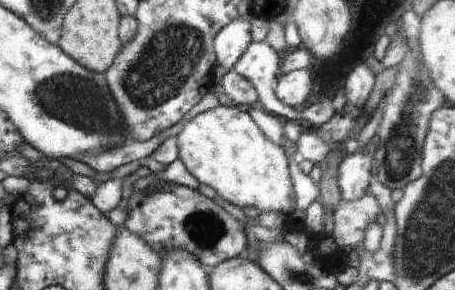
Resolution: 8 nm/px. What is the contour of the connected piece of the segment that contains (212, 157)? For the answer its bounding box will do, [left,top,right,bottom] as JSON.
[177,105,296,216]

